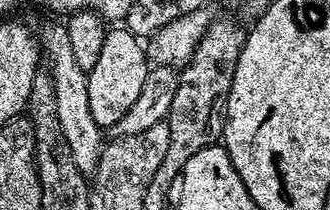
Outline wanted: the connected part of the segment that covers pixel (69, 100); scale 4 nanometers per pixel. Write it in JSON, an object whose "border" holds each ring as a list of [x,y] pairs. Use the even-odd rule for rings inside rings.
{"border":[[[66,25],[47,26],[43,34],[41,30],[41,50],[53,76],[53,88],[57,92],[57,117],[61,119],[61,129],[65,131],[65,140],[69,140],[73,160],[77,168],[81,168],[83,174],[94,175],[105,145],[104,131],[97,124],[97,120],[93,120],[93,111],[89,109],[87,71],[81,69],[76,58],[73,57],[73,47],[69,45]]]}

